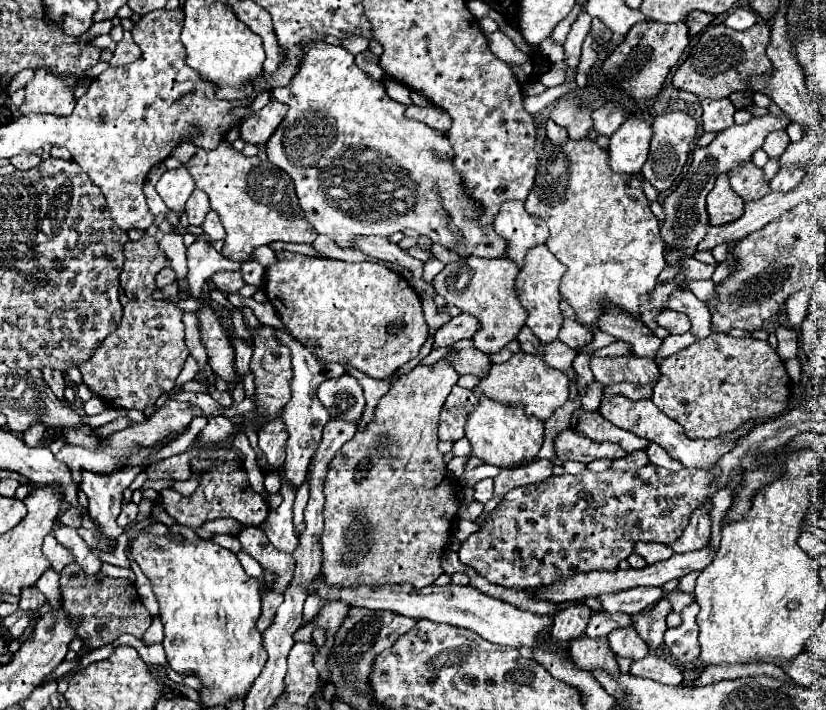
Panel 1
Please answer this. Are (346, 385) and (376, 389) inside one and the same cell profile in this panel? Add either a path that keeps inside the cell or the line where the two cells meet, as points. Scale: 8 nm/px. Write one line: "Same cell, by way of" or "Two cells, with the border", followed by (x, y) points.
Two cells, with the border (345, 372), (355, 377), (363, 389), (366, 406), (363, 410), (363, 417), (359, 420)

